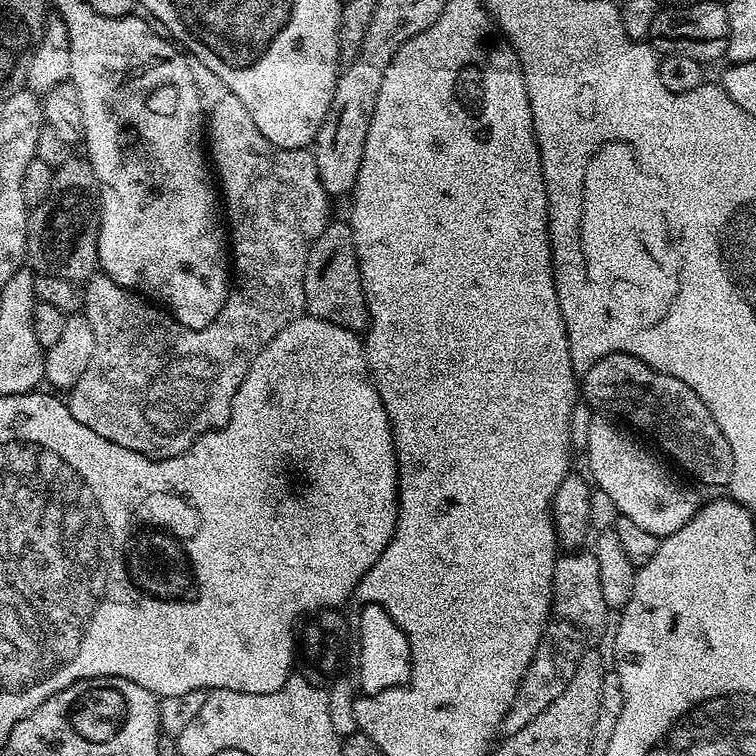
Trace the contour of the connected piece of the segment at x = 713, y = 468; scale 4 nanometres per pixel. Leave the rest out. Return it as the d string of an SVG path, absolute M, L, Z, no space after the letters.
M611 352L594 362L594 366L590 366L588 373L582 377L582 400L597 413L612 418L621 416L625 420L623 423L633 424L628 426L637 433L653 436L657 444L655 447L677 469L680 467L682 471L689 472L698 483L723 489L730 482L734 474L734 454L730 450L730 442L726 442L726 434L722 434L706 402L702 402L702 398L698 398L686 382L667 376L637 356Z

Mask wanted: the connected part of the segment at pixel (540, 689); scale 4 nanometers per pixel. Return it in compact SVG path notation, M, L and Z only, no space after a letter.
M592 550L565 551L557 555L552 583L552 614L540 639L538 650L518 686L518 694L504 719L504 736L518 734L522 726L527 726L533 718L538 718L566 685L574 678L578 662L590 645L599 645L604 628L610 623L610 609L602 598L601 579L599 578L598 559Z

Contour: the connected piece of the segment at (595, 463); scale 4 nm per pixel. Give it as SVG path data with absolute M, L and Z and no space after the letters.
M596 418L590 426L586 457L592 471L591 483L610 494L621 516L631 518L649 534L663 538L674 534L674 530L682 530L682 526L694 518L701 501L688 500L687 490L672 477L673 469L651 447L643 448L631 431L615 428L611 423L615 424L608 418Z

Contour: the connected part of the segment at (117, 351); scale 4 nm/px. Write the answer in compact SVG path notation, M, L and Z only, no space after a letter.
M231 94L211 108L206 132L210 137L210 164L222 193L230 233L232 273L228 297L218 318L210 326L194 330L182 326L141 293L118 286L106 275L93 274L84 284L82 314L90 322L96 341L86 374L67 393L68 409L94 434L102 434L102 438L126 446L126 450L153 458L182 454L198 437L228 421L234 394L242 386L242 378L246 378L254 358L281 330L305 315L306 258L310 246L330 222L330 197L318 176L315 155L308 148L279 148L262 138L246 106Z

